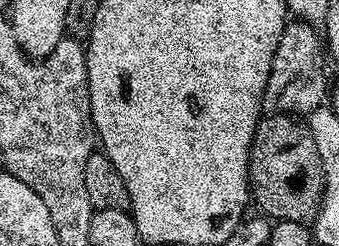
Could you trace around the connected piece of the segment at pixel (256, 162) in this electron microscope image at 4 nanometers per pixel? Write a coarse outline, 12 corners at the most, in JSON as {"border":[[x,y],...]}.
{"border":[[298,116],[260,120],[251,196],[275,221],[307,225],[323,168]]}

